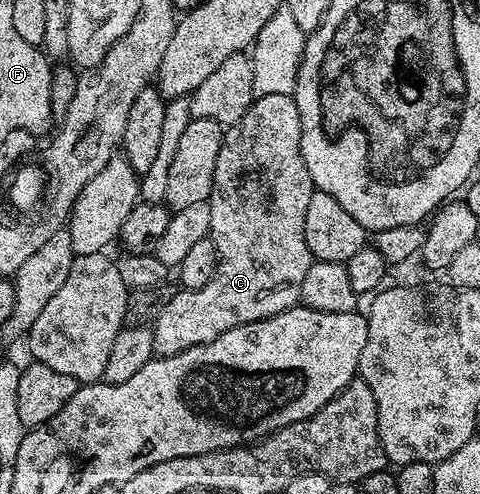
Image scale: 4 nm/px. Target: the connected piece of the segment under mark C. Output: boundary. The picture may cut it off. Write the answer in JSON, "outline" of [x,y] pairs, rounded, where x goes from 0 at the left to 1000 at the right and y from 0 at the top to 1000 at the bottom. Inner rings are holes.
{"outline":[[[596,190],[531,196],[513,231],[469,257],[463,304],[454,304],[454,330],[446,336],[446,377],[431,409],[442,460],[438,484],[450,500],[446,563],[413,587],[369,589],[346,628],[329,636],[323,656],[315,658],[327,723],[360,721],[396,700],[435,696],[471,676],[471,668],[619,621],[629,569],[654,524],[646,498],[638,498],[633,472],[633,435],[652,387],[646,344],[638,344],[629,320],[629,239],[615,200]]]}

